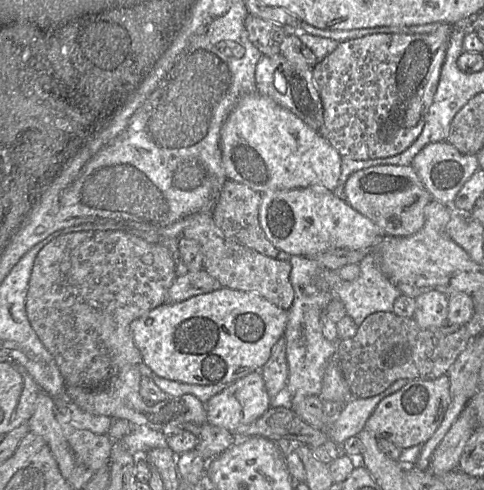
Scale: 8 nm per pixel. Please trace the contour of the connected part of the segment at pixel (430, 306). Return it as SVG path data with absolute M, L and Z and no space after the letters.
M430 291L416 299L413 319L424 329L446 326L449 297L438 291Z

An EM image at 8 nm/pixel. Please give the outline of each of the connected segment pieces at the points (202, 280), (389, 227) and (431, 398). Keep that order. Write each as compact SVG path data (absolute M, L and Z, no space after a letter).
M204 269L179 275L167 293L168 303L177 303L190 297L222 288L221 284Z
M378 165L353 173L344 185L344 199L353 209L377 225L385 235L410 236L424 226L424 210L432 197L411 165Z
M444 374L437 379L415 379L409 381L402 388L385 397L377 405L371 416L368 418L365 428L376 438L384 438L400 449L422 446L441 424L450 401L450 379Z

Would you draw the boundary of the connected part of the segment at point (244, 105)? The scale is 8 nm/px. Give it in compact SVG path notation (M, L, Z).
M258 92L243 96L226 119L221 130L221 151L227 178L261 194L307 187L321 187L334 192L339 185L342 162L339 152L318 131Z

